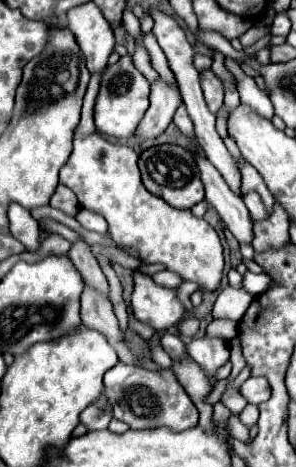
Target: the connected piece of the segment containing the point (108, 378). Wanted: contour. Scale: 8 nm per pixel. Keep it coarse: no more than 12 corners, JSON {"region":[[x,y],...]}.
{"region":[[117,363],[113,417],[131,429],[187,429],[199,411],[171,369]]}

